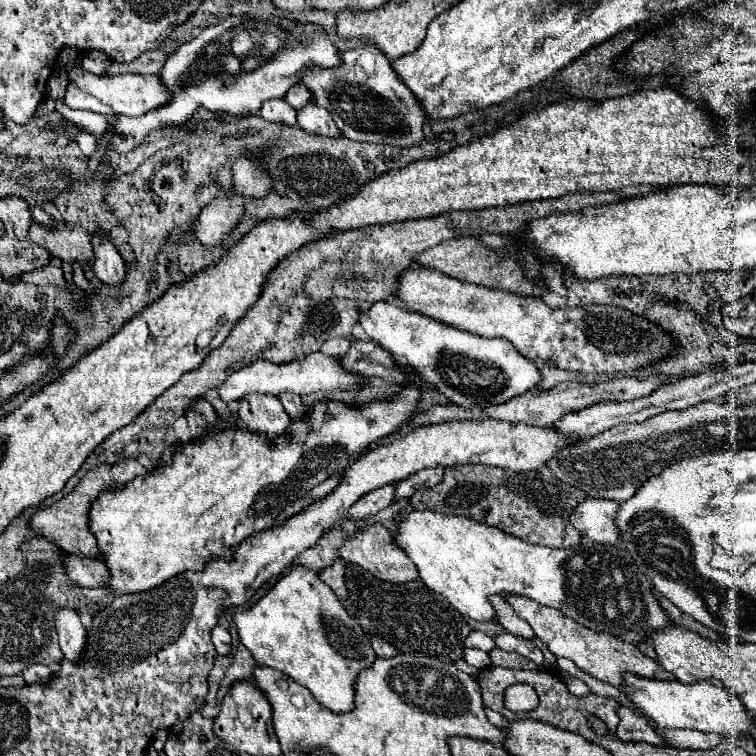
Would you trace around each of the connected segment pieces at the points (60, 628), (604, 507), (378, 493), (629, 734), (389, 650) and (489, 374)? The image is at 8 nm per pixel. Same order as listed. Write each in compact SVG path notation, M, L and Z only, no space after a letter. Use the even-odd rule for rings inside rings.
M55 607L55 631L59 635L59 645L65 659L77 659L81 647L85 645L85 627L75 611L67 607Z
M583 499L573 513L569 515L571 525L593 543L615 543L619 539L617 527L613 523L613 515L619 503L611 499Z
M397 483L365 493L353 507L349 507L349 515L353 519L361 519L361 517L369 517L369 515L379 513L381 509L389 507L395 501L395 489L397 489Z
M619 707L617 711L619 715L619 727L615 731L617 739L629 743L629 741L643 741L643 743L651 743L655 747L667 747L667 741L663 739L661 733L657 733L647 719L639 717L637 713L633 713L627 707Z
M369 635L369 641L371 641L371 647L373 647L373 651L375 651L377 657L391 659L391 657L399 655L399 649L393 647L389 641L385 641L385 639L379 637L379 635Z
M377 301L369 309L359 311L359 325L365 333L391 355L415 367L427 385L435 387L451 403L483 409L487 405L505 403L533 389L541 375L533 361L525 359L507 339L485 339L441 325L425 315L407 311L399 305Z

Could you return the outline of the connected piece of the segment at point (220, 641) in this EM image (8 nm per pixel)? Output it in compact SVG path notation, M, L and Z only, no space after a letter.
M217 625L217 627L211 631L211 641L213 641L215 651L217 651L219 655L227 655L227 653L229 653L229 649L231 649L231 637L229 637L227 629L223 629L223 627Z

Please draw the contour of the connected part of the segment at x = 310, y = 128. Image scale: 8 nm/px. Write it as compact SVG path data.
M309 101L303 109L297 111L297 125L311 135L325 135L325 137L339 137L339 129L333 123L329 111Z

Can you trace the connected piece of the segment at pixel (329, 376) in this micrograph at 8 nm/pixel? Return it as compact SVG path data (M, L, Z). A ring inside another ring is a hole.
M317 351L315 355L309 355L303 361L293 361L293 363L285 363L285 365L275 365L263 359L257 359L253 363L249 363L247 367L241 367L237 371L233 371L225 383L221 383L217 387L217 393L221 397L223 403L231 403L231 401L239 401L241 397L249 395L249 393L269 393L269 395L279 395L283 391L291 391L297 395L305 395L305 393L313 393L313 391L333 391L333 389L359 389L361 381L357 377L353 377L349 371L345 371L335 357L327 357L321 351Z

